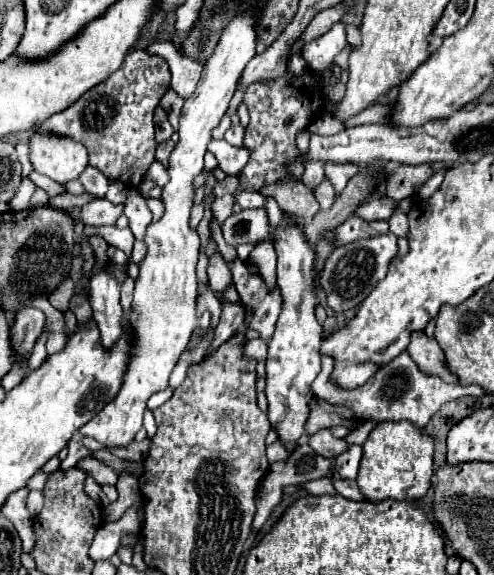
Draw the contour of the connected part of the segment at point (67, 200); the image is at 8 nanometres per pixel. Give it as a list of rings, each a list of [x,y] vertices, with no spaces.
[[[66,192],[54,198],[51,198],[49,200],[49,205],[58,209],[68,210],[73,207],[82,206],[86,203],[93,201],[94,199],[96,199],[96,197],[88,193],[84,193],[80,196],[74,196]]]

